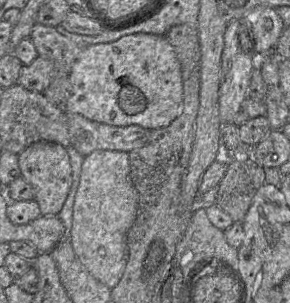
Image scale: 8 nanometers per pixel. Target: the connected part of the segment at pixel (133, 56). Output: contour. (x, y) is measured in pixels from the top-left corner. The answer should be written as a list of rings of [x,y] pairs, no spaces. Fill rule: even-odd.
[[[135,33],[113,42],[88,45],[73,63],[70,83],[72,93],[63,110],[112,126],[139,125],[148,130],[163,128],[177,118],[183,108],[181,64],[164,35]]]

